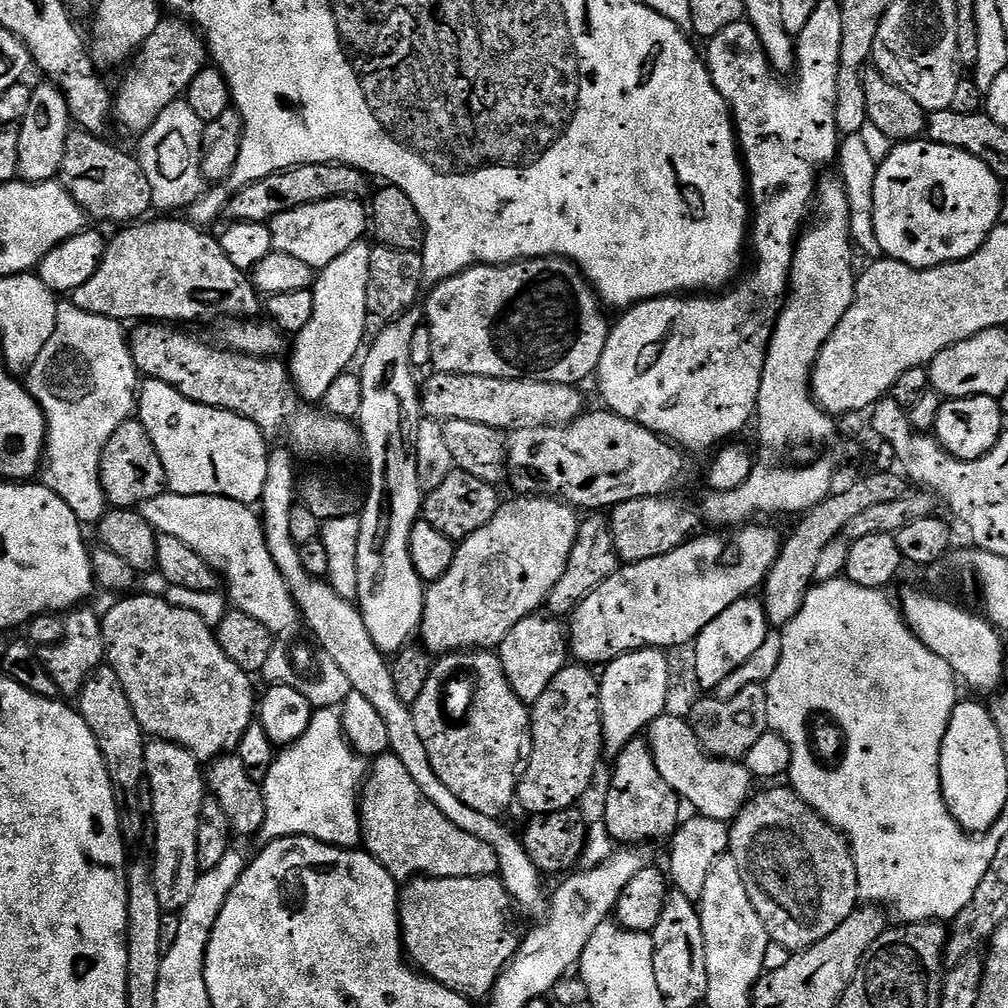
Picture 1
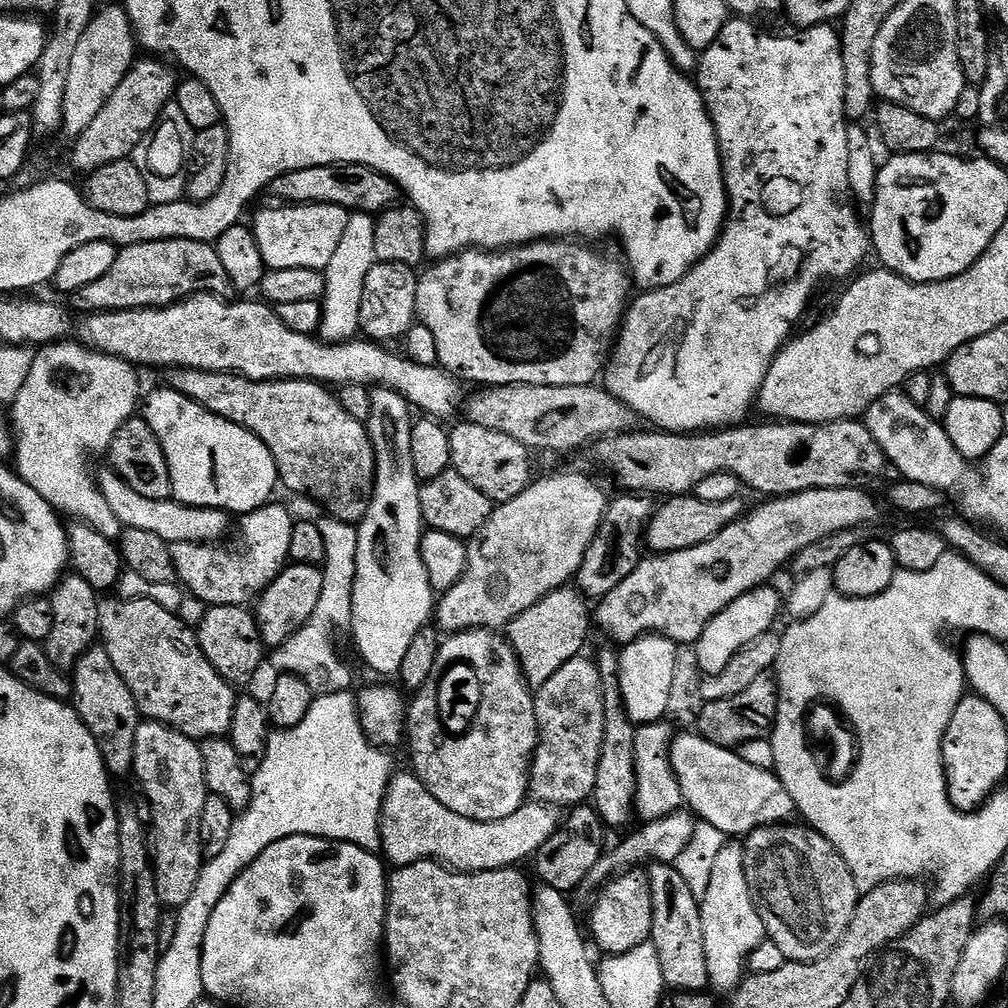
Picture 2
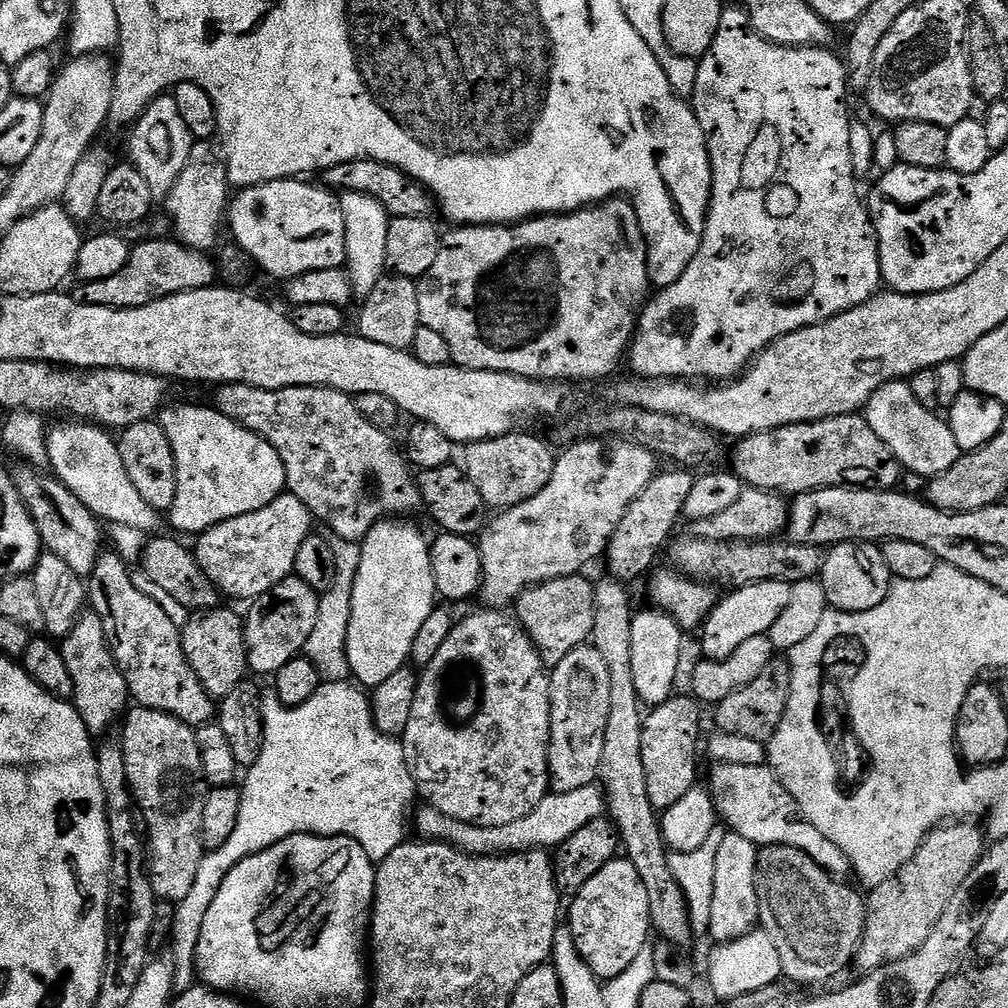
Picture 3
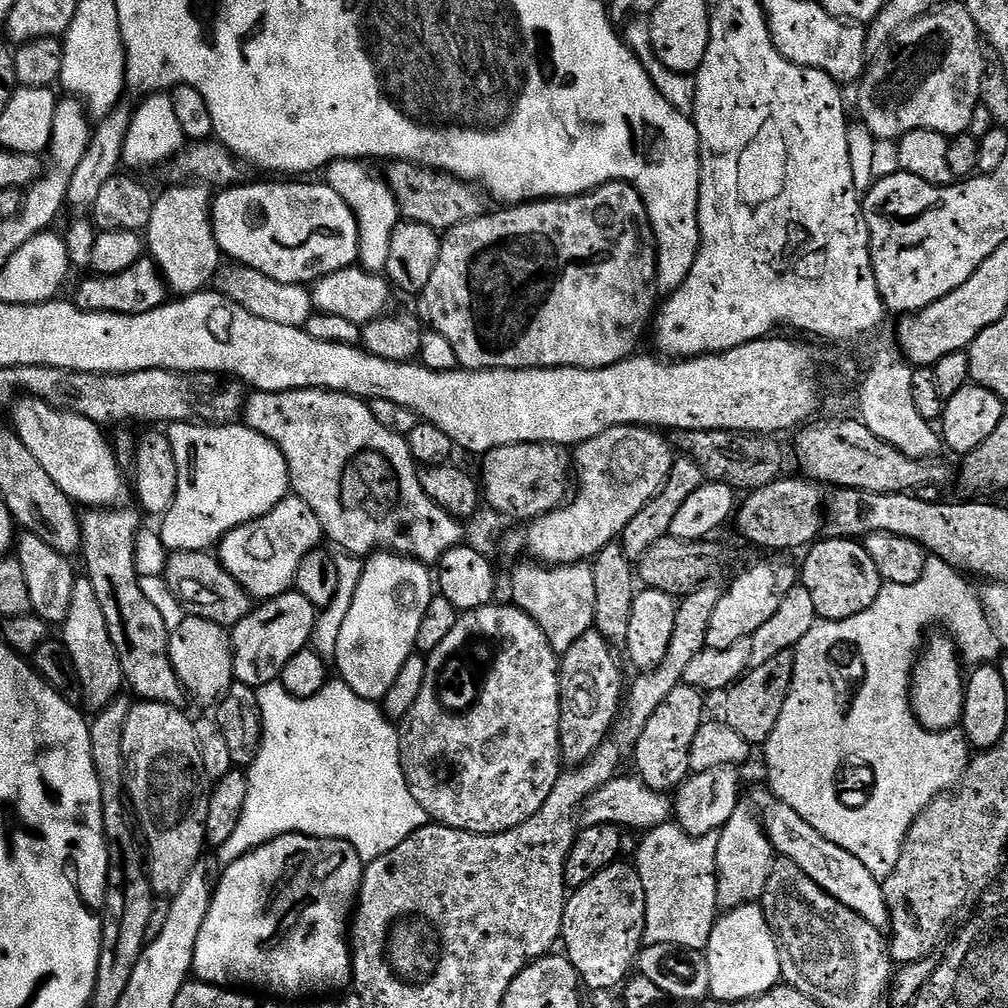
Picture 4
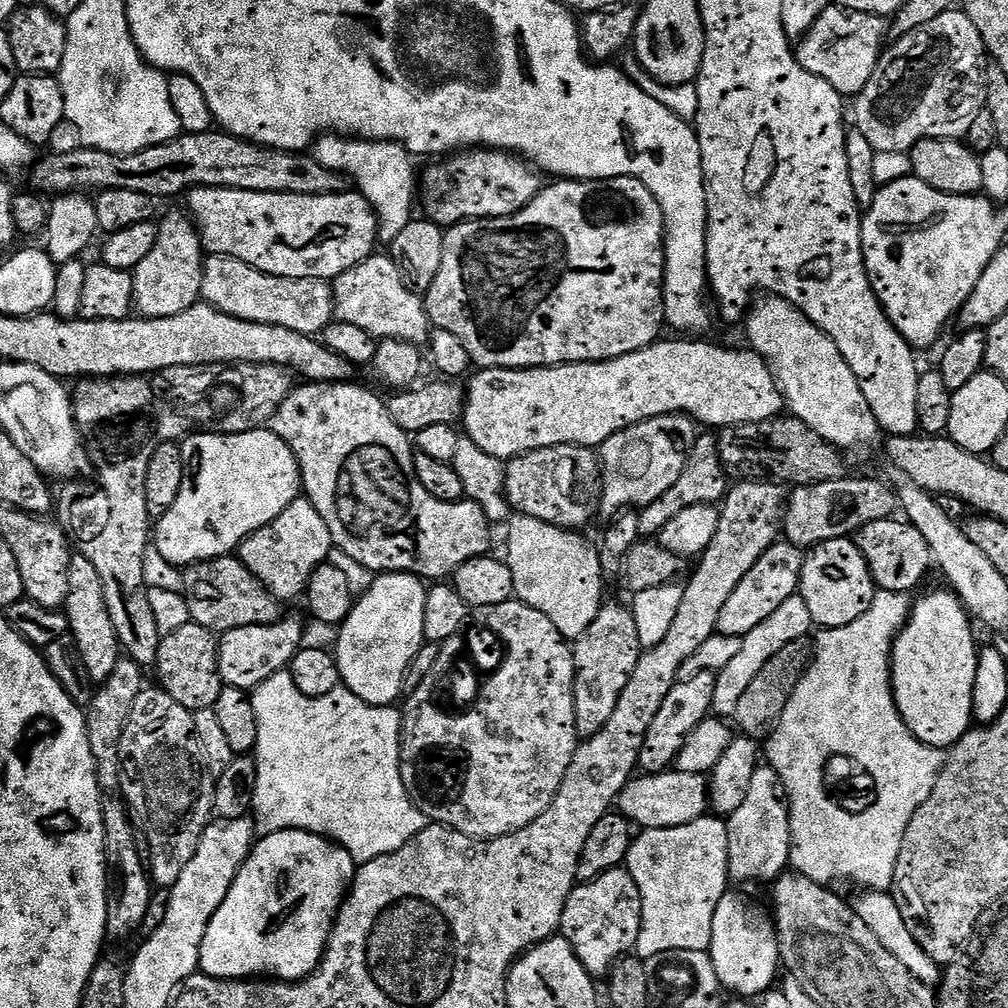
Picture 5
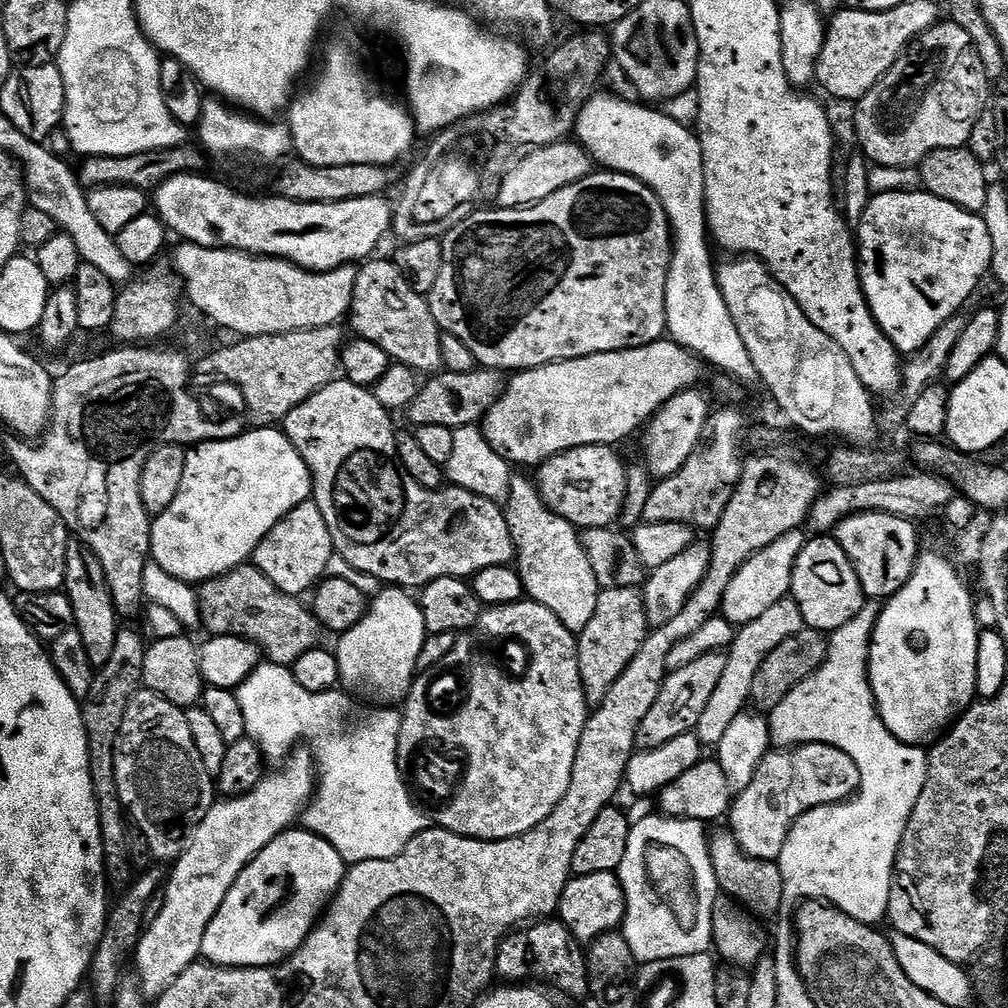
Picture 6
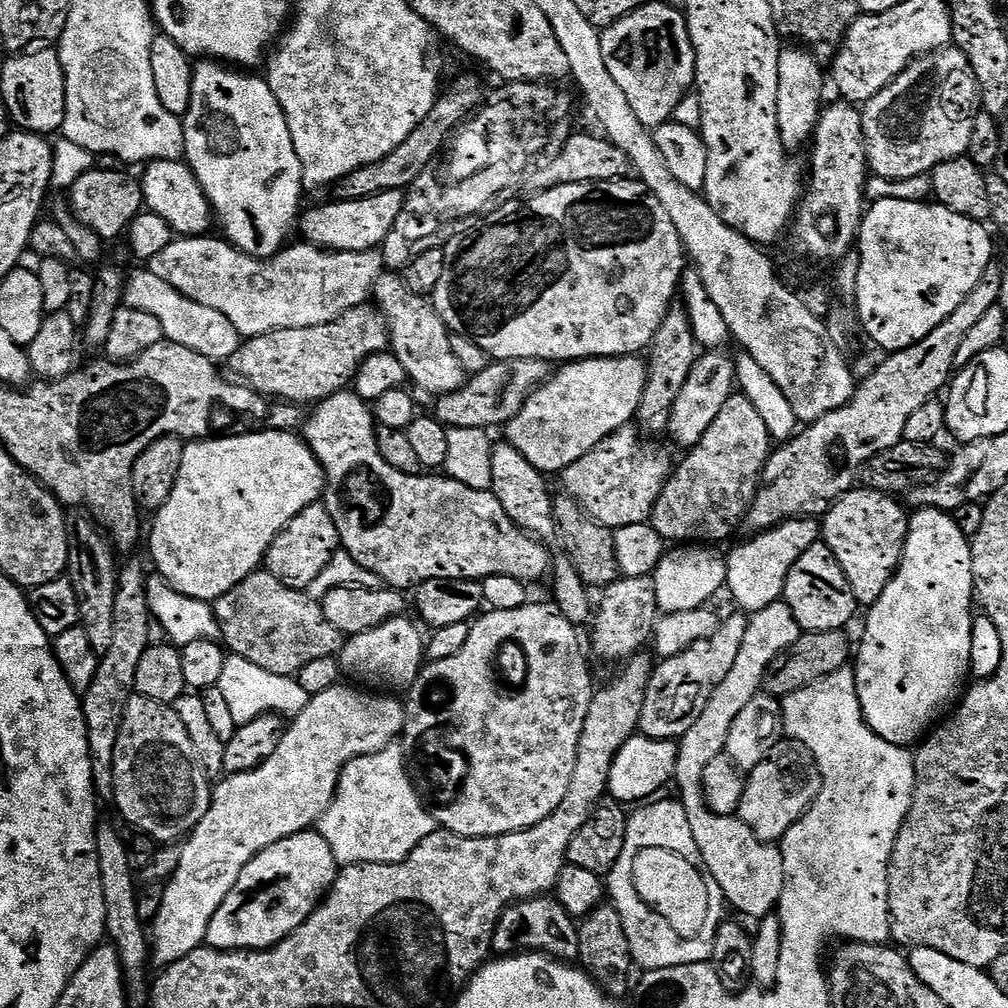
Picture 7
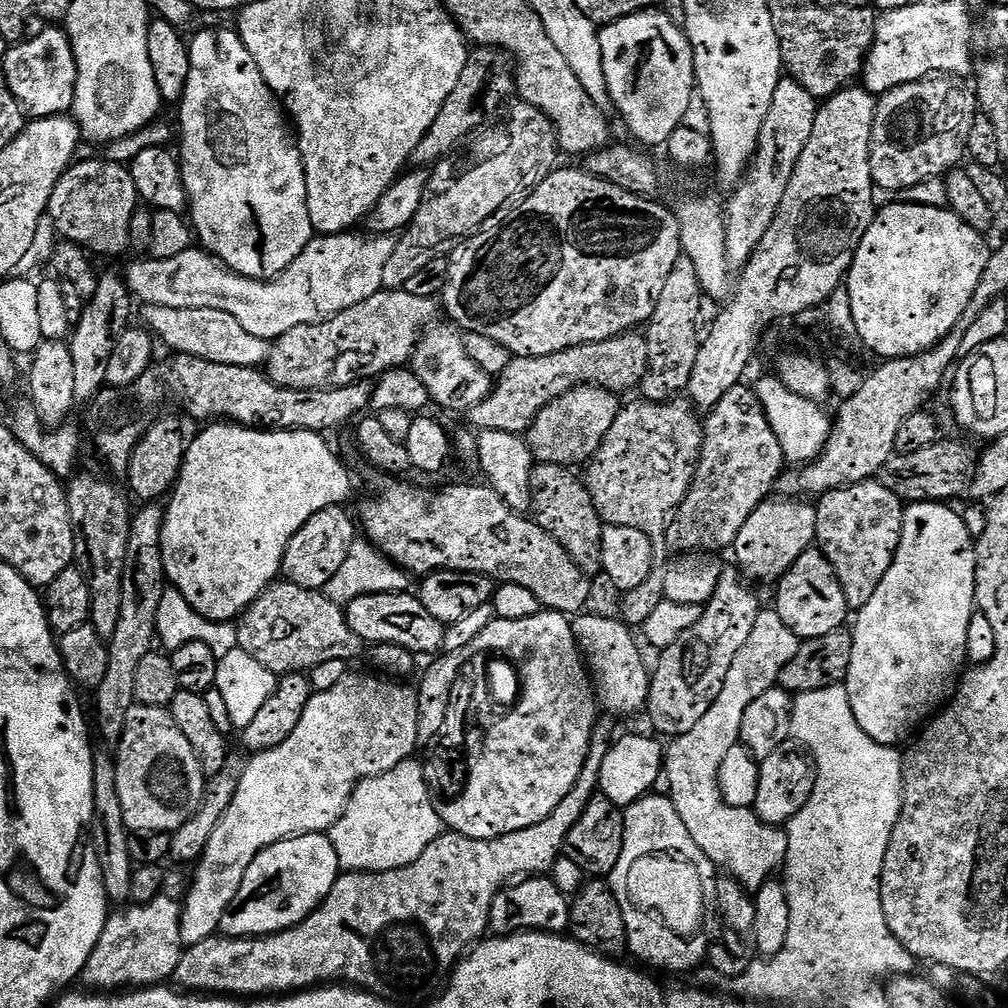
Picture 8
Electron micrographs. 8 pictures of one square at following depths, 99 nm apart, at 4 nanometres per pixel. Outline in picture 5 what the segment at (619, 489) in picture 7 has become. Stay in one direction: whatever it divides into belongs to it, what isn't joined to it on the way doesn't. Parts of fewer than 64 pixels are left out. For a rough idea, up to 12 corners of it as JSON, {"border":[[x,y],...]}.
{"border":[[582,444],[507,461],[513,513],[559,528],[597,511],[600,461]]}

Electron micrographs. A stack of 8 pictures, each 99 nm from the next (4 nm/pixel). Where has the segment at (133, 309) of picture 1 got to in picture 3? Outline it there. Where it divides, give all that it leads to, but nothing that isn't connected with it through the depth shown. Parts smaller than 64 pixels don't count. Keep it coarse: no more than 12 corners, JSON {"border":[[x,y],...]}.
{"border":[[144,238],[110,278],[81,283],[80,304],[137,308],[210,288],[207,251]]}

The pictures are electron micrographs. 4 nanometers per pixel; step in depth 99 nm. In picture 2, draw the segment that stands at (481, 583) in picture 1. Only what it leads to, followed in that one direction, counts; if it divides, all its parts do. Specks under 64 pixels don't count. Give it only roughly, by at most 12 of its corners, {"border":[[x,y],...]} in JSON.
{"border":[[533,479],[467,541],[439,631],[507,629],[565,587],[609,499]]}

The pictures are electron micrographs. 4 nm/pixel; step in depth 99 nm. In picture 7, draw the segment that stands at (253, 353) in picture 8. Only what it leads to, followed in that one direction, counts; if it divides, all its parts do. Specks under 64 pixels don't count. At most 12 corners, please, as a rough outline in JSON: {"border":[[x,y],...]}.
{"border":[[158,274],[125,279],[123,307],[162,322],[167,343],[211,360],[242,347],[234,322]]}

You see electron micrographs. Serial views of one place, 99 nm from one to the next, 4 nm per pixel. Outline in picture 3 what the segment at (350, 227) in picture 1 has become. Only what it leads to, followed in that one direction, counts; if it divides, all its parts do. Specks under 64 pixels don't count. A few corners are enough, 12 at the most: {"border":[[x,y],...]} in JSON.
{"border":[[289,178],[239,189],[231,239],[280,282],[345,263],[339,199]]}

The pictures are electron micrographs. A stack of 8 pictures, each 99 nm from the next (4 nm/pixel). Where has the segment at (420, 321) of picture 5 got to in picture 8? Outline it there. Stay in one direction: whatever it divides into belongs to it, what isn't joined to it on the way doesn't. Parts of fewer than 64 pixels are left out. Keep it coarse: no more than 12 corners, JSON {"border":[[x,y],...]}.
{"border":[[451,323],[429,327],[410,367],[429,401],[464,414],[494,380]]}

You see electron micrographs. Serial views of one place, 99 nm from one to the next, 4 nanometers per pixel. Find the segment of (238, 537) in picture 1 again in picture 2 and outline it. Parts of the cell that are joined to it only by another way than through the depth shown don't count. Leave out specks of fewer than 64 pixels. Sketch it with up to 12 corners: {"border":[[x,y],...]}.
{"border":[[117,472],[100,493],[124,528],[167,544],[219,541],[229,513],[134,494]]}

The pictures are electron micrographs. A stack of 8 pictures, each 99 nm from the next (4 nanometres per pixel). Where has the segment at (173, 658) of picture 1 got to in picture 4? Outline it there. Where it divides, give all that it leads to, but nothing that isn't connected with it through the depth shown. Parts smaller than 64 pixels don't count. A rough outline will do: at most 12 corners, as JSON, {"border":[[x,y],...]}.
{"border":[[135,507],[80,516],[98,593],[131,695],[180,708],[170,624],[140,589]]}

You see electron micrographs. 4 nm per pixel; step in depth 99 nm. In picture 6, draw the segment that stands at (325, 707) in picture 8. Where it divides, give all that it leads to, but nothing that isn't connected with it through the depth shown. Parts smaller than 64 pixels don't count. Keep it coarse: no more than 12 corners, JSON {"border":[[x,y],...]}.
{"border":[[311,747],[221,799],[171,865],[134,953],[161,996],[201,959],[206,926],[262,849],[301,819]]}

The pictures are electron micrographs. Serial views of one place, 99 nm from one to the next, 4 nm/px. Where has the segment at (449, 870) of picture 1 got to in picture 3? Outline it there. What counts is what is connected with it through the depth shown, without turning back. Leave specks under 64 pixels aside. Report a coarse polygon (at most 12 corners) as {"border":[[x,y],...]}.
{"border":[[595,783],[549,791],[518,822],[415,809],[417,837],[468,856],[555,850],[606,812]]}

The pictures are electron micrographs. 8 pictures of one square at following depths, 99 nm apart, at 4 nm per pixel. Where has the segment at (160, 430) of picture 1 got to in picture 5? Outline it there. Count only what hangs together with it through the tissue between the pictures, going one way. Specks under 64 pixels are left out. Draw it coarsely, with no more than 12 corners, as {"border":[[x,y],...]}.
{"border":[[267,427],[196,431],[154,524],[177,566],[233,555],[302,492]]}

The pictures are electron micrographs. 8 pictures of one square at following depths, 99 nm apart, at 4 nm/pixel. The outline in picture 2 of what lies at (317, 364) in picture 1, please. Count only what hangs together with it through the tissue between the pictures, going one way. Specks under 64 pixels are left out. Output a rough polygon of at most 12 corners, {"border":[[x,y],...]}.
{"border":[[353,211],[323,269],[319,339],[357,339],[376,222]]}

